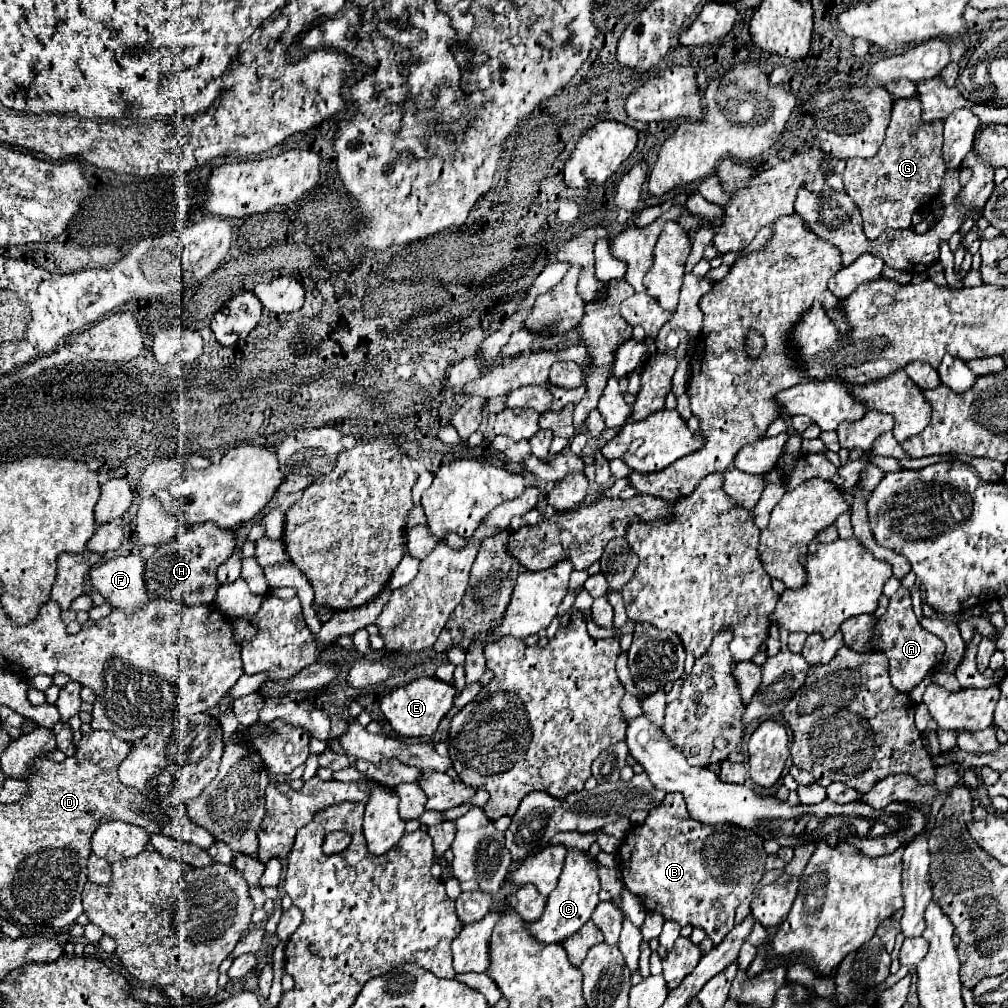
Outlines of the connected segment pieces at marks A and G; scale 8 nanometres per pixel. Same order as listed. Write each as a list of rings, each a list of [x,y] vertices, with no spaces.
[[[899,587],[899,591],[889,599],[889,609],[877,623],[877,633],[877,649],[883,651],[889,659],[889,677],[897,691],[909,693],[927,675],[927,671],[935,669],[943,659],[945,643],[921,627],[911,607],[911,595],[905,587]]]
[[[917,97],[897,99],[893,105],[891,123],[887,127],[885,143],[881,145],[877,155],[869,157],[869,159],[849,159],[847,161],[847,167],[843,173],[845,191],[851,199],[855,199],[855,203],[859,203],[857,207],[861,211],[865,235],[869,239],[877,239],[887,229],[911,227],[911,217],[919,209],[919,205],[923,205],[939,195],[939,185],[941,185],[941,179],[947,169],[943,155],[941,155],[941,145],[943,145],[943,121],[925,123],[921,119],[921,101]]]

